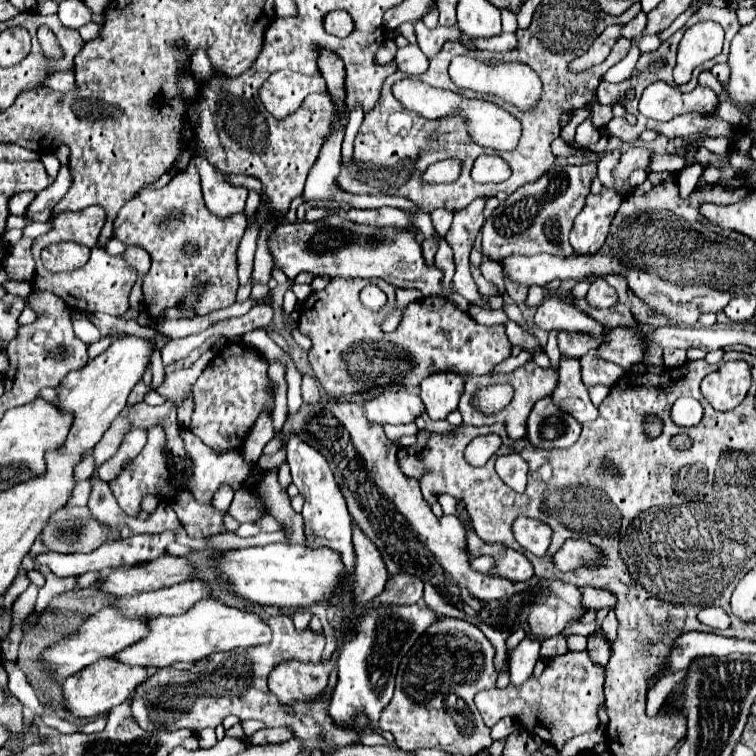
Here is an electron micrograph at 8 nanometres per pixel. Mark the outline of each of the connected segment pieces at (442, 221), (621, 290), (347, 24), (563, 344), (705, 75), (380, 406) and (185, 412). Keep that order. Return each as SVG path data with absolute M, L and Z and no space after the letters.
M434 210L430 216L432 216L432 224L434 224L436 232L448 232L448 228L452 224L452 212L448 212L448 210Z
M608 276L606 282L618 292L618 302L620 304L628 304L630 302L630 296L628 296L628 284L622 276Z
M334 10L334 12L328 12L324 16L324 30L328 34L334 34L334 36L348 36L354 28L354 22L350 18L350 14L346 14L344 10Z
M564 332L558 334L558 346L562 358L580 358L588 354L590 350L598 348L602 338L590 338L590 336L568 336Z
M700 72L698 82L700 82L700 84L704 84L704 86L708 86L708 88L712 88L718 96L722 96L722 86L718 84L718 80L716 80L710 72Z
M386 392L376 400L366 402L366 418L384 426L384 424L412 424L422 412L424 404L416 394Z
M188 398L180 408L178 408L178 424L182 428L188 428L190 424L190 414L192 414L192 398Z

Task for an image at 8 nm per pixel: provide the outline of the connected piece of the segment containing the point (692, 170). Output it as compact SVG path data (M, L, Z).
M696 162L694 166L688 166L688 168L682 168L682 170L680 170L678 184L680 184L680 196L682 196L682 198L688 196L688 194L694 190L694 186L696 186L702 170L704 170L704 168L702 168L702 164L698 164L698 162Z

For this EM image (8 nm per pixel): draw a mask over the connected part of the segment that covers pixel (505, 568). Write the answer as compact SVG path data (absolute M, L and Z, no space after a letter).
M468 532L468 550L474 554L490 554L496 560L496 566L490 574L504 576L508 580L530 580L534 576L534 568L524 558L522 552L506 548L502 544L486 544L474 532Z

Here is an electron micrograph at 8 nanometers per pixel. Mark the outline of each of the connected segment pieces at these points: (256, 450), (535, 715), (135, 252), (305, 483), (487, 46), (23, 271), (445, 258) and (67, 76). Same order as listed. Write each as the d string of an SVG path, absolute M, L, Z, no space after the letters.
M264 408L264 412L260 412L254 428L244 438L244 448L238 450L240 456L244 456L244 460L248 460L248 464L256 464L262 454L262 448L274 438L272 412L274 412L272 408Z
M588 650L566 652L564 656L550 658L540 678L530 678L520 688L510 684L506 690L492 688L478 692L474 702L490 728L500 718L512 716L518 718L530 734L562 748L570 738L598 728L598 710L604 706L604 668L592 662Z
M134 246L132 248L126 248L124 262L132 270L136 270L138 276L144 276L148 272L148 268L150 268L150 256L148 256L148 252L144 252L142 248L134 248Z
M294 438L288 440L288 464L292 470L292 480L298 486L300 494L304 496L304 524L306 524L306 536L308 536L308 546L318 548L318 546L328 546L340 552L342 562L348 570L348 576L354 574L354 548L352 548L352 518L346 510L344 496L334 480L332 470L328 468L328 462L320 452L316 452L312 446L306 442Z
M500 34L492 38L470 38L478 50L488 50L488 52L502 52L502 50L512 50L516 46L516 36L514 34Z
M22 238L6 252L6 258L4 258L6 270L16 280L28 280L34 276L34 258L30 254L30 246L32 246L32 240Z
M438 242L436 266L444 270L444 288L448 290L452 284L452 276L454 276L454 258L452 258L452 248L446 242Z
M72 72L52 74L44 84L52 90L58 90L58 92L72 92L72 88L76 88L76 80L74 80Z

